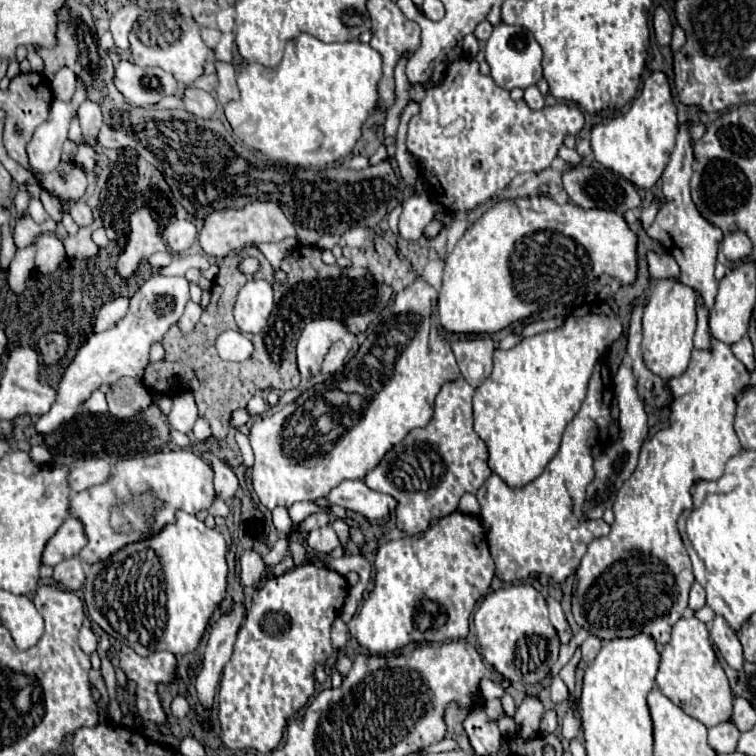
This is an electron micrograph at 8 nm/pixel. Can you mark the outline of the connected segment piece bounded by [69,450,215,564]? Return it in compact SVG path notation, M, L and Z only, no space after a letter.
M165 450L143 458L121 460L111 480L77 492L69 500L69 512L83 520L87 546L79 550L79 558L87 564L105 560L111 552L155 534L163 524L175 522L175 512L207 510L215 500L213 468L191 450Z

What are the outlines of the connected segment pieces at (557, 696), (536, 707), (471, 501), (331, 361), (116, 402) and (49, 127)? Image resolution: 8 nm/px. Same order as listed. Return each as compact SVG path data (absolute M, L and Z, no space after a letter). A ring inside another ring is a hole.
M553 676L553 679L550 684L550 697L555 704L559 704L559 702L563 702L563 700L567 700L567 686L563 684L563 680L559 678L559 676Z
M527 696L515 714L517 736L523 736L523 740L531 740L531 736L535 736L535 732L539 732L541 716L543 716L541 702L535 696Z
M465 494L459 502L459 510L465 514L479 514L479 502L473 494Z
M335 342L335 344L329 348L327 356L325 356L325 362L323 362L323 366L321 366L321 372L323 372L323 374L333 374L333 372L337 372L337 370L343 366L345 354L347 354L347 346L345 346L343 342Z
M119 378L107 392L109 412L115 418L131 418L151 404L151 396L135 378Z
M77 80L77 90L69 102L51 104L51 114L49 114L47 122L43 122L35 130L35 134L27 146L29 164L35 170L31 174L33 184L37 184L37 172L51 172L59 166L61 148L63 148L63 142L67 140L69 124L77 116L77 110L85 100L87 100L87 88L85 88L83 80Z

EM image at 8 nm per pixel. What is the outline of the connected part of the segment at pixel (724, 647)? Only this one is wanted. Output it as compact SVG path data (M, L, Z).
M715 616L711 624L711 642L733 670L743 670L743 648L737 634L729 628L723 616Z

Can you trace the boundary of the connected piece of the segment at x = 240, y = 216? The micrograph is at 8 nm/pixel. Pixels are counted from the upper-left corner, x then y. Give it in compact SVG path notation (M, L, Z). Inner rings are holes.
M251 202L243 210L215 210L203 222L199 234L199 244L209 256L227 256L229 252L239 252L247 244L257 242L281 242L289 236L295 236L295 226L285 218L277 202Z

